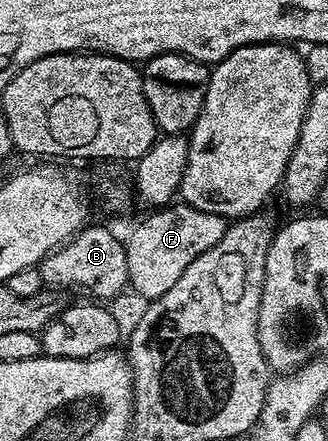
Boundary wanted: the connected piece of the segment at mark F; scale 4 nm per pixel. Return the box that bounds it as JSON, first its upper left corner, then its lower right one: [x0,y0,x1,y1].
[125,204,229,300]

